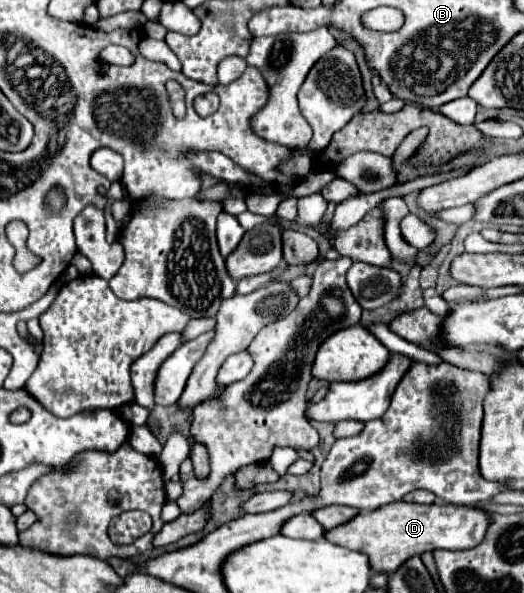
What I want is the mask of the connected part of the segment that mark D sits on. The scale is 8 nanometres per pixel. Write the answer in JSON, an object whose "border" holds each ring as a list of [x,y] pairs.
{"border":[[[399,500],[397,504],[389,504],[389,508],[375,508],[369,512],[359,512],[353,520],[341,524],[341,528],[333,528],[325,532],[325,540],[345,546],[349,550],[357,550],[363,552],[365,556],[369,556],[369,564],[373,572],[393,572],[397,570],[409,556],[421,554],[421,552],[431,552],[437,548],[445,548],[445,550],[463,550],[463,548],[473,548],[477,546],[487,530],[487,520],[489,516],[477,508],[471,506],[453,506],[453,504],[407,504],[403,500]]]}

